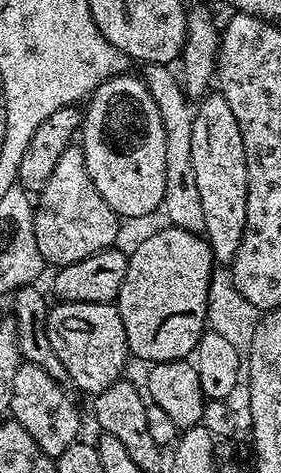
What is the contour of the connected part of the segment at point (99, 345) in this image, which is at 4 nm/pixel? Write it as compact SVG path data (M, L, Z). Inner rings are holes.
M58 302L50 306L47 337L51 340L51 349L55 349L55 357L67 369L70 384L86 391L89 397L103 393L107 385L115 385L122 378L125 362L131 359L127 333L113 303Z

